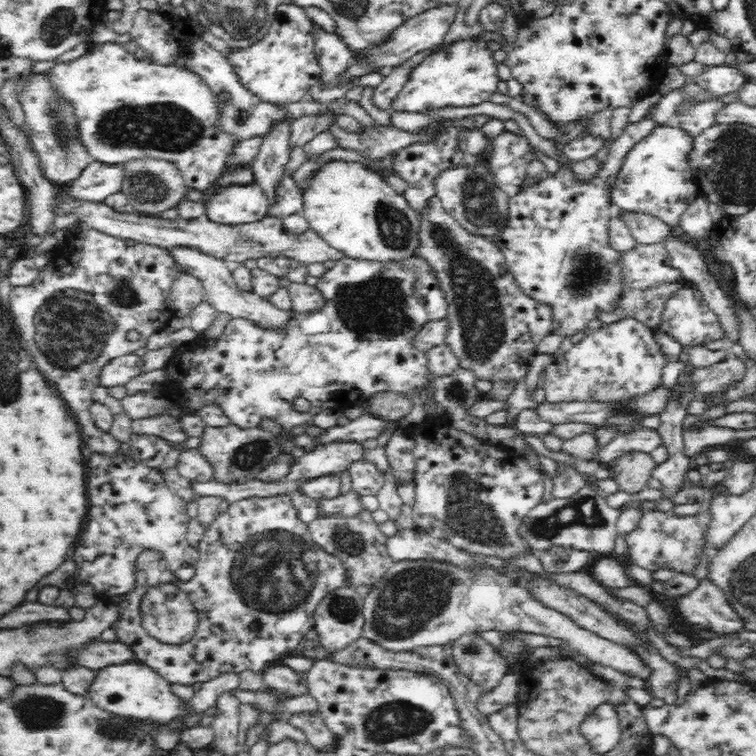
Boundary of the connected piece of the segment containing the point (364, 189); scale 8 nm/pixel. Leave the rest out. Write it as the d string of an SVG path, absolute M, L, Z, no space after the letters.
M332 158L320 166L320 168L312 172L312 177L307 180L308 187L302 190L302 211L304 218L308 221L309 228L317 232L330 246L343 250L347 256L360 259L372 259L378 261L396 261L397 259L409 258L418 246L418 226L420 219L417 210L409 205L409 202L403 194L395 191L390 183L386 181L378 172L371 170L370 165L366 162L358 162L357 160L344 160L343 158Z

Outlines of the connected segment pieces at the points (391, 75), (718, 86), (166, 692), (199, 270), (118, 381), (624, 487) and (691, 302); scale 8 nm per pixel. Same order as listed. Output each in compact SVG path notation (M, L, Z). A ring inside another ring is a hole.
M428 51L417 53L415 57L406 60L405 63L397 69L392 69L391 72L386 72L386 76L380 81L378 86L373 87L372 104L376 108L391 112L394 109L394 101L398 93L403 89L409 78L411 69L414 64L422 61L427 55Z
M728 64L707 66L707 68L702 70L700 74L697 74L694 79L714 94L722 94L722 92L736 90L736 88L739 88L749 80L748 77L734 65Z
M138 661L112 663L95 671L86 696L102 710L142 720L159 720L163 724L177 715L183 715L183 703L172 693L169 685L163 676L156 674L147 664Z
M183 244L164 246L163 249L166 249L166 253L176 262L178 268L202 281L203 289L206 292L203 300L209 302L218 312L227 312L233 318L240 318L240 316L242 318L249 318L266 328L268 326L278 328L290 317L288 311L274 307L274 305L260 295L238 289L238 285L234 282L233 272L228 270L224 259L220 259L214 254L206 254L206 252L199 248L184 246Z
M122 354L113 358L106 366L103 366L99 379L105 387L122 386L130 382L134 376L145 372L143 356L136 354Z
M625 451L611 466L619 491L638 493L652 478L656 466L652 454L646 451Z
M686 282L676 286L676 290L672 290L672 294L664 300L658 329L683 347L703 346L711 340L723 339L724 334L718 317L704 300L703 292Z

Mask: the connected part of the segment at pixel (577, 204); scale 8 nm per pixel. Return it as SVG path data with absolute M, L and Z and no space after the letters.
M641 120L628 124L623 130L623 133L613 140L613 143L609 146L609 153L607 154L605 162L600 166L599 172L596 176L588 183L576 181L576 179L572 177L572 171L570 171L567 166L562 165L559 171L548 176L546 179L534 183L526 188L526 190L521 190L518 194L514 194L514 196L509 196L509 219L505 222L500 234L497 234L492 239L496 243L496 246L502 251L502 254L504 254L507 269L514 275L520 288L526 294L531 295L532 298L541 300L542 302L547 302L553 306L552 332L557 332L562 336L569 335L575 339L583 333L582 330L587 326L587 323L596 316L595 309L599 307L603 311L611 311L610 304L618 298L618 294L620 294L624 289L622 288L622 285L620 285L620 281L618 281L618 267L616 267L615 263L619 254L610 248L610 245L608 245L608 239L606 239L608 238L609 220L611 219L614 210L613 204L610 204L610 186L612 185L612 180L615 178L616 172L618 172L618 168L620 168L622 156L630 150L630 146L632 146L636 140L644 138L644 136L648 134L654 126L655 124L650 120Z

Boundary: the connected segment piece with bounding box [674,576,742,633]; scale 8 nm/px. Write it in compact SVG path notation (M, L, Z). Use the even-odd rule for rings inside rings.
M707 576L698 578L694 590L676 597L676 610L692 624L711 628L716 632L742 631L742 621L726 601L722 590Z

